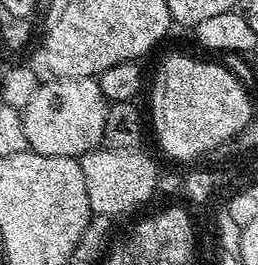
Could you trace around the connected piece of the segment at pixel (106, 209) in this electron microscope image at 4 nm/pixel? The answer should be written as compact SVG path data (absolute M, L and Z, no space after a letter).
M95 150L82 155L80 163L84 170L84 186L88 190L88 202L93 215L117 218L156 196L160 168L154 165L152 157L145 156L143 152Z

